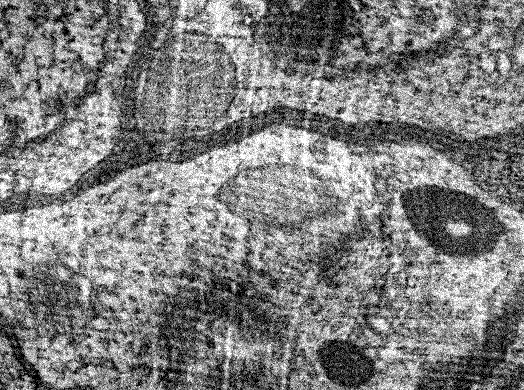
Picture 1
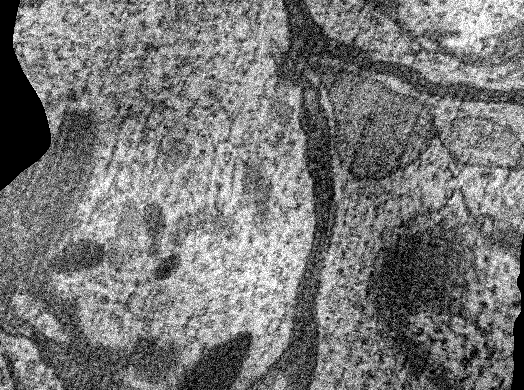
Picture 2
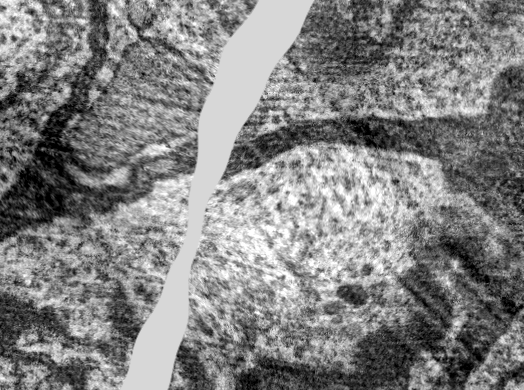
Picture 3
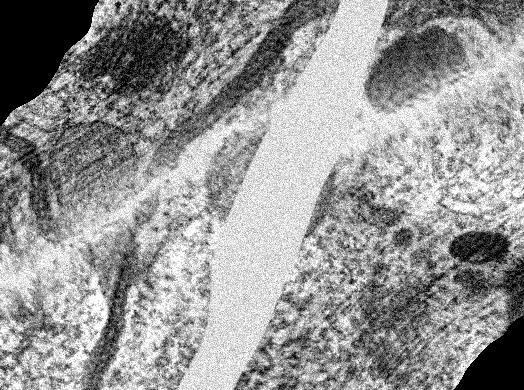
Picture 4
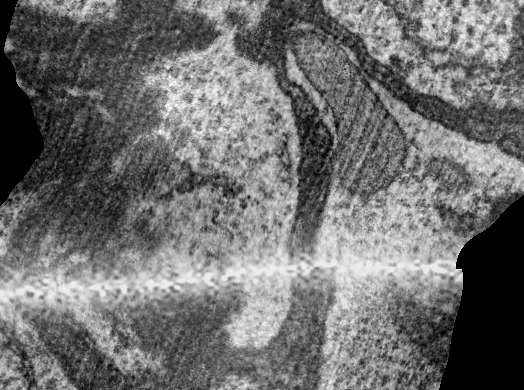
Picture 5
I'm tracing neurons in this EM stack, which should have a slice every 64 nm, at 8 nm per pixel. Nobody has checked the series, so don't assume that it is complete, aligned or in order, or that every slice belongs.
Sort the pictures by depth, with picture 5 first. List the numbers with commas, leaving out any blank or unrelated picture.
5, 3, 2, 4, 1

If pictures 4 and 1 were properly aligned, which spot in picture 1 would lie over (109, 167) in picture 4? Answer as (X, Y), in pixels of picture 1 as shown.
(199, 102)

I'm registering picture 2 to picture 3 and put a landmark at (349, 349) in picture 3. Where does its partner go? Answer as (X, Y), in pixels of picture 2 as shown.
(96, 253)

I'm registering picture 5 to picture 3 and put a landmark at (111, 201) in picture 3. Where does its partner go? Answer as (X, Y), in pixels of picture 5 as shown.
(281, 54)

